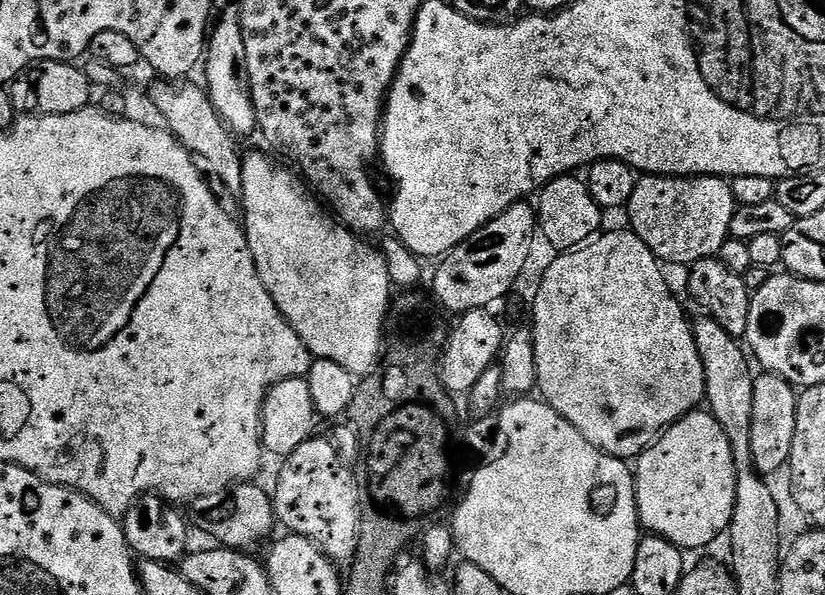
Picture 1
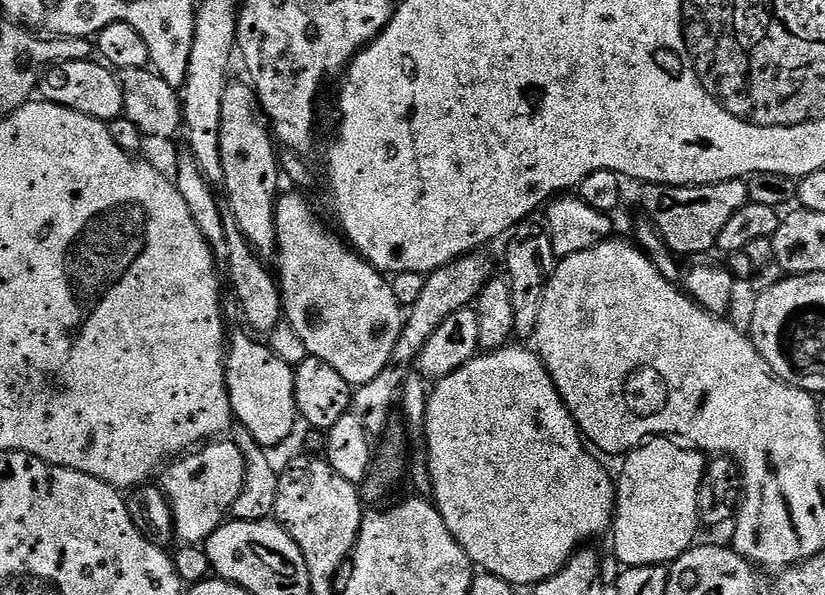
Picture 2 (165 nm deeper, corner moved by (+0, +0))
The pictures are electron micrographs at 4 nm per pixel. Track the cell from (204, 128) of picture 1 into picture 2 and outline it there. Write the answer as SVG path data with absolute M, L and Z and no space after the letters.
M225 211L224 225L226 226L226 250L222 254L222 260L223 263L224 260L228 263L228 280L232 283L232 292L236 295L237 302L240 303L240 312L244 315L245 322L249 324L247 327L257 337L271 337L284 320L284 303L280 297L277 277L273 273L272 276L268 273L269 265L261 260L256 251L246 242L242 230L238 230L238 222L234 214Z

